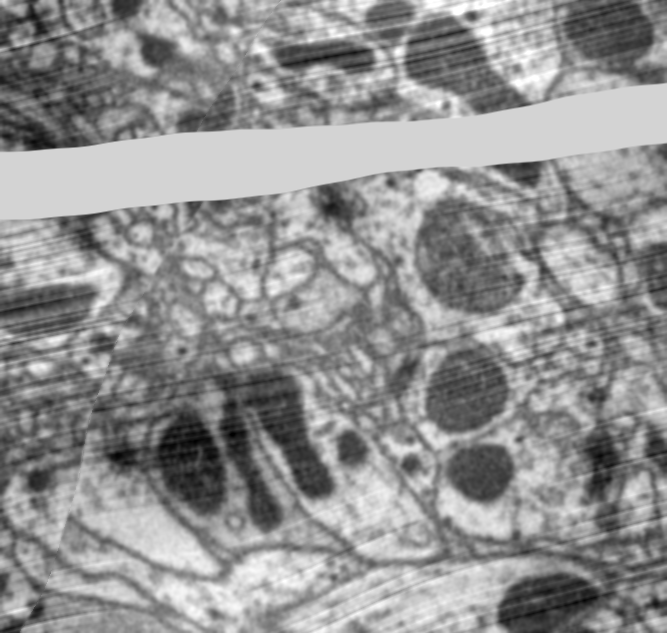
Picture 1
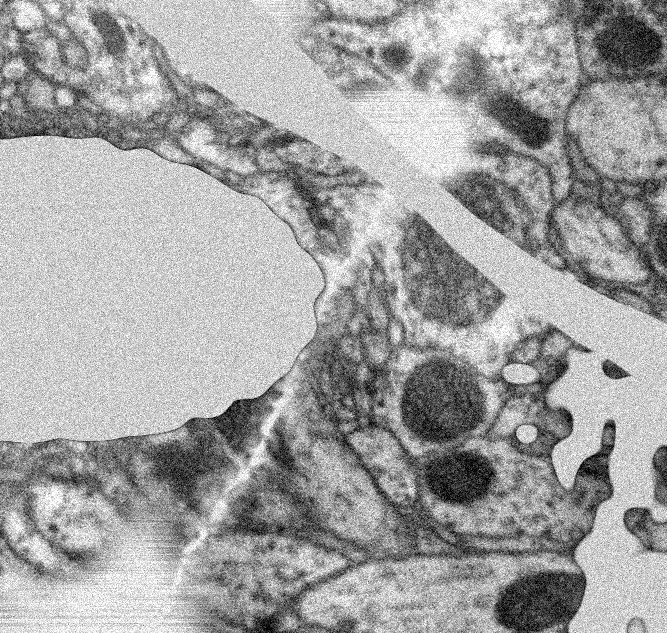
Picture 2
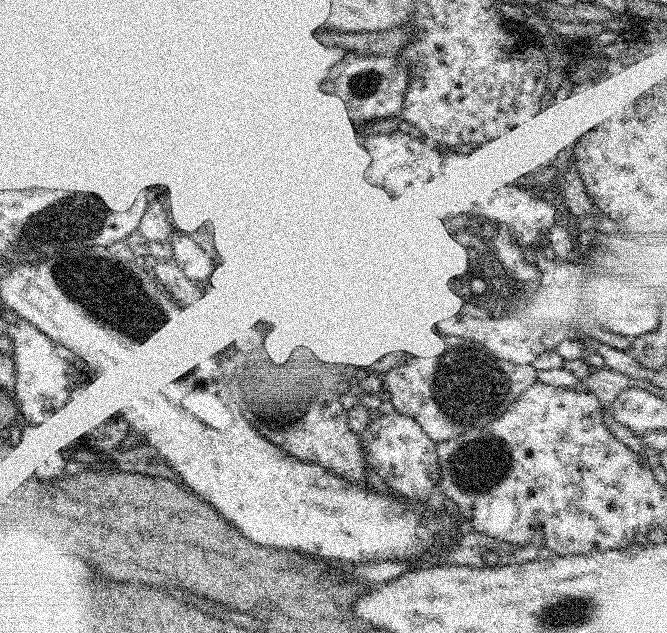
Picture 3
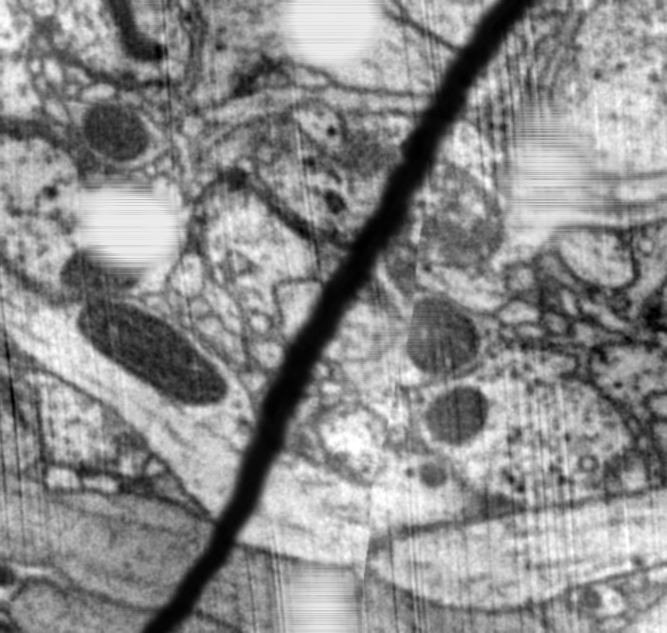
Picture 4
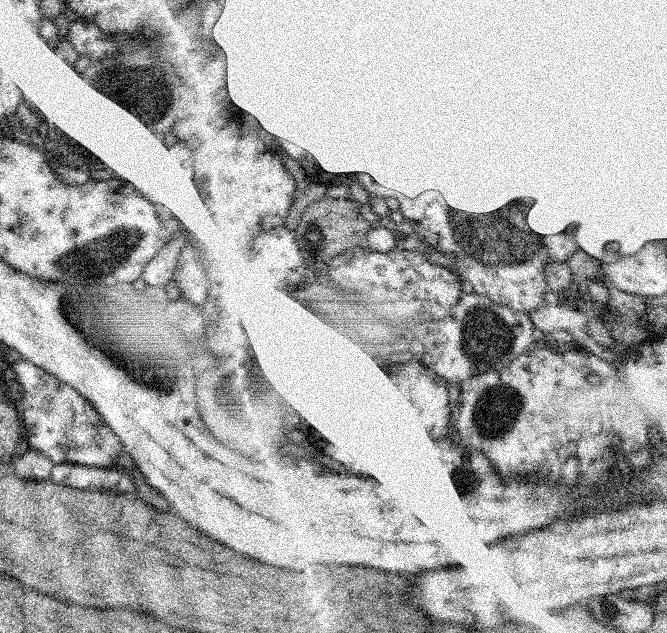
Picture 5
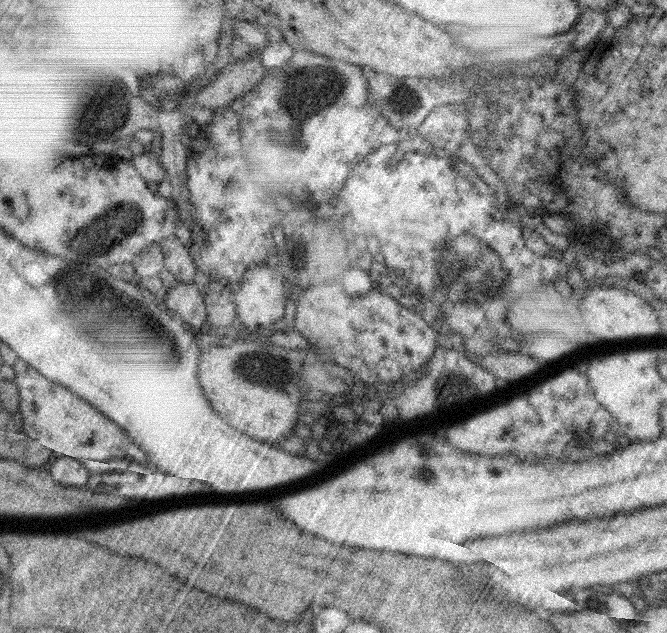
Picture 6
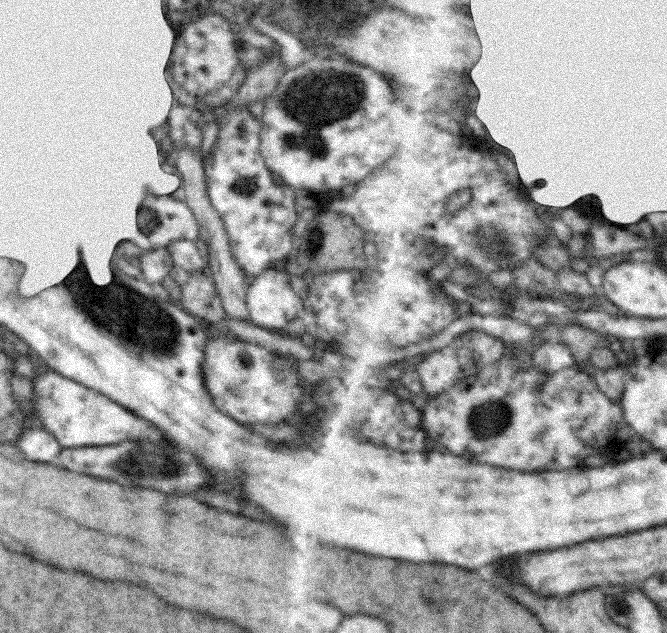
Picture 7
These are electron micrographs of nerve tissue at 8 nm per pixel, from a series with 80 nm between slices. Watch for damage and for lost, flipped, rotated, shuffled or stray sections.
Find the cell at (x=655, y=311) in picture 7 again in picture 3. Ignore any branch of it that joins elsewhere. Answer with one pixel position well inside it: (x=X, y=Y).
(x=629, y=309)

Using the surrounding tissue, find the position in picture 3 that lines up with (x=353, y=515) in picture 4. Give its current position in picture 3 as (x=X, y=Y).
(x=389, y=521)

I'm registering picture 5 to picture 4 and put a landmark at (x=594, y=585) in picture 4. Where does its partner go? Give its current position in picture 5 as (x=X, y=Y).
(x=605, y=600)

